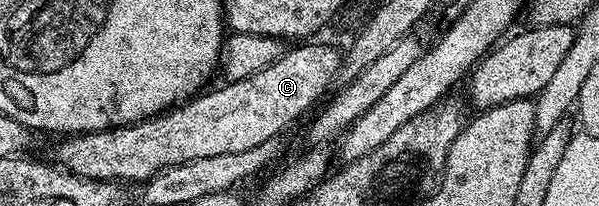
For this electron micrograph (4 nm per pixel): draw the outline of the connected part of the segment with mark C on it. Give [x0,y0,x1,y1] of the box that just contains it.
[52,41,343,185]

